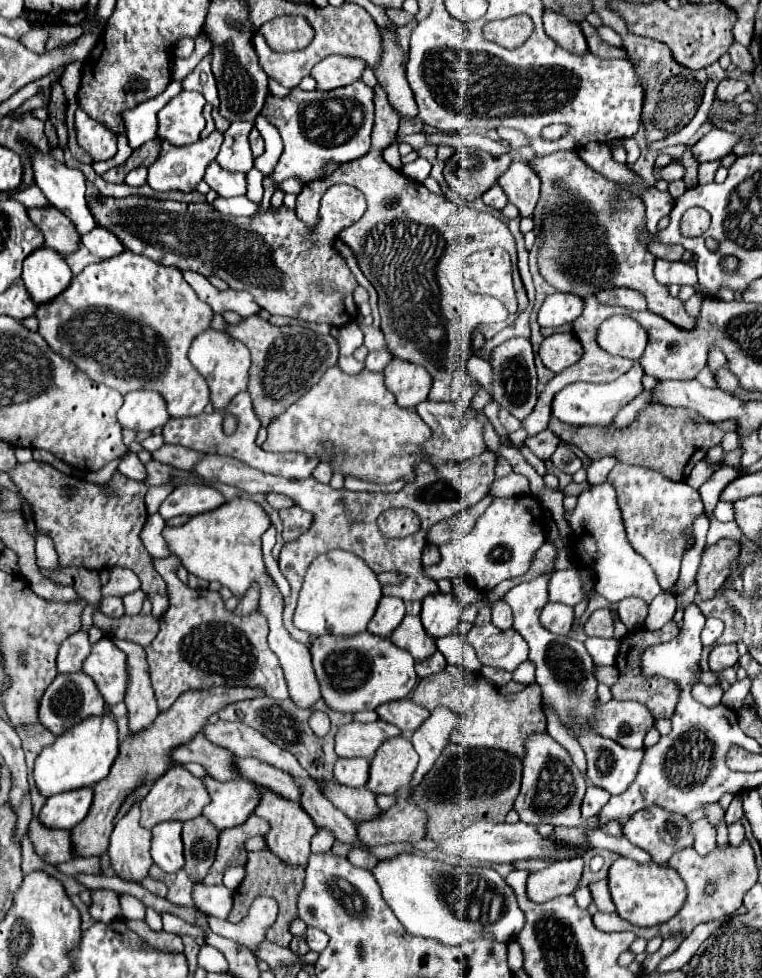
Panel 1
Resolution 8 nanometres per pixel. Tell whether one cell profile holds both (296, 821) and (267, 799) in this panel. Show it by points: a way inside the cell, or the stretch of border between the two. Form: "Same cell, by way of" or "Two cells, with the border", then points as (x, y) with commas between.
Same cell, by way of (287, 807)

